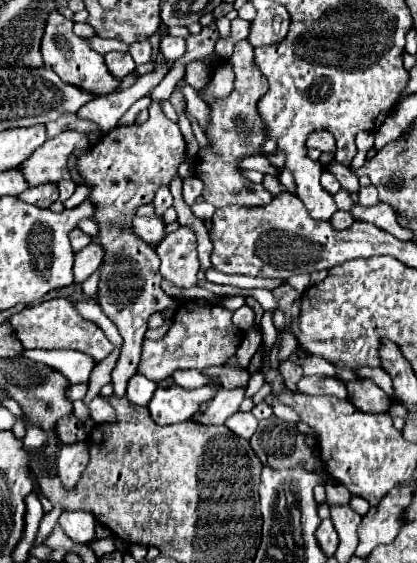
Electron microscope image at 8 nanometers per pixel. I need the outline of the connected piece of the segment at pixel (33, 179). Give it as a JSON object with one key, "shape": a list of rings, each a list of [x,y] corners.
{"shape":[[[64,131],[54,139],[48,139],[42,147],[38,147],[30,159],[26,159],[20,167],[30,187],[42,183],[58,183],[72,181],[68,173],[68,161],[78,149],[88,147],[88,137],[80,131]]]}

